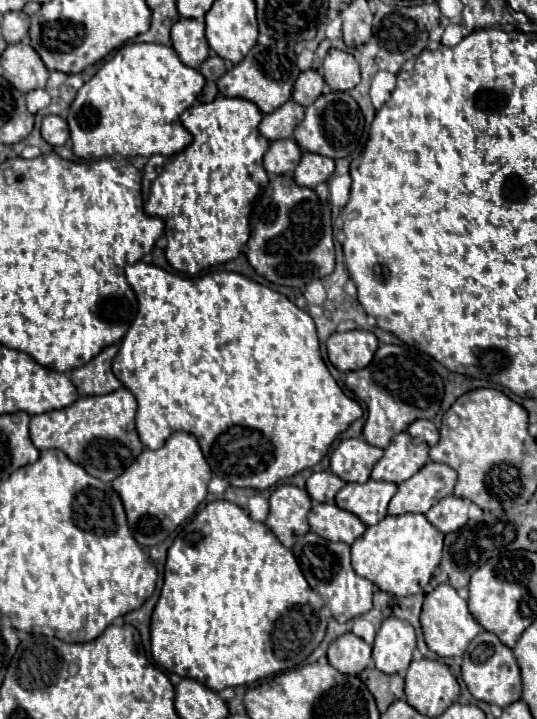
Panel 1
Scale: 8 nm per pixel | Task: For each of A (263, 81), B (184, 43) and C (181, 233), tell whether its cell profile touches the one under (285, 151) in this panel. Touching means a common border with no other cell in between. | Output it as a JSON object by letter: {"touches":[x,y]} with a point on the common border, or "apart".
{"A":"apart","B":"apart","C":{"touches":[262,159]}}

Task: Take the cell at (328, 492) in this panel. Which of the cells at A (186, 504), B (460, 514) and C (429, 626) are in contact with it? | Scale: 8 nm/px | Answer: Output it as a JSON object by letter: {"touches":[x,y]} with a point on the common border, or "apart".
{"A":"apart","B":"apart","C":"apart"}

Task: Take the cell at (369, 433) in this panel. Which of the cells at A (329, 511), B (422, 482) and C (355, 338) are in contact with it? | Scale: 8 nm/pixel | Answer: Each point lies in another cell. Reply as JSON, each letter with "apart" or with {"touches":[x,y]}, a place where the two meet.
{"A":"apart","B":"apart","C":{"touches":[368,364]}}

